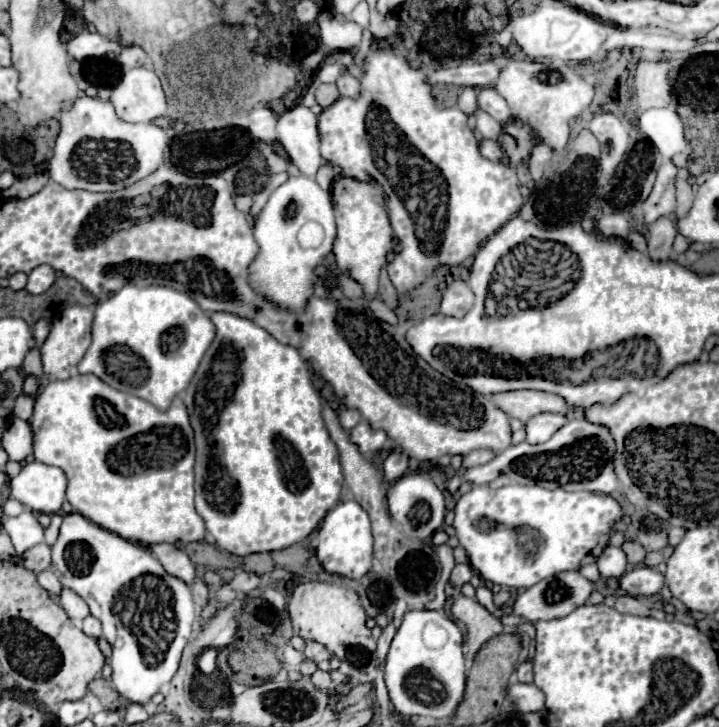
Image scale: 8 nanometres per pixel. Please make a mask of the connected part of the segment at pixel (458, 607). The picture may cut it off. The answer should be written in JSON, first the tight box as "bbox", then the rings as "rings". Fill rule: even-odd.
{"bbox":[452,595,504,661],"rings":[[[458,595],[454,599],[452,615],[454,615],[454,619],[462,621],[468,629],[468,653],[466,653],[468,661],[474,659],[478,649],[488,639],[492,639],[492,637],[496,637],[504,631],[500,619],[490,615],[488,609],[482,607],[476,599],[470,599],[470,597],[464,597],[464,595]]]}

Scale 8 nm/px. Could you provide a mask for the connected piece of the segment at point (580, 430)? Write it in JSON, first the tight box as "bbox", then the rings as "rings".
{"bbox":[462,419,618,493],"rings":[[[572,419],[562,429],[558,429],[546,443],[542,443],[542,445],[530,445],[530,443],[522,441],[518,445],[510,445],[508,449],[504,449],[502,453],[498,453],[490,463],[472,467],[468,471],[462,471],[462,479],[464,481],[472,481],[474,485],[482,485],[482,483],[490,483],[498,475],[508,475],[512,479],[512,483],[518,483],[518,485],[542,485],[546,489],[556,489],[556,487],[562,485],[566,489],[570,487],[568,491],[612,493],[612,491],[618,489],[618,479],[616,479],[614,463],[612,463],[614,461],[614,453],[616,453],[616,443],[614,443],[614,437],[608,431],[608,427],[590,423],[588,419]]]}

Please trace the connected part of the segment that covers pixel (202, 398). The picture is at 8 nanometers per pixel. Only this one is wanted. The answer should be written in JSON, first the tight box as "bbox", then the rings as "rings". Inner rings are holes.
{"bbox":[184,311,342,555],"rings":[[[216,311],[210,315],[212,323],[216,325],[216,339],[206,351],[204,359],[200,361],[200,367],[190,383],[190,387],[184,393],[184,405],[190,415],[190,425],[194,429],[194,443],[196,443],[196,463],[194,463],[194,489],[196,489],[196,505],[198,515],[204,519],[208,533],[214,537],[216,545],[224,551],[230,551],[234,555],[250,555],[250,553],[262,553],[262,551],[278,551],[286,549],[294,543],[304,541],[324,519],[324,515],[338,503],[340,491],[342,491],[342,469],[338,459],[338,449],[334,441],[330,439],[330,433],[322,419],[322,401],[320,395],[314,391],[310,381],[310,371],[306,361],[300,357],[296,347],[278,343],[266,329],[258,327],[254,321],[246,317],[238,317],[234,313]]]}

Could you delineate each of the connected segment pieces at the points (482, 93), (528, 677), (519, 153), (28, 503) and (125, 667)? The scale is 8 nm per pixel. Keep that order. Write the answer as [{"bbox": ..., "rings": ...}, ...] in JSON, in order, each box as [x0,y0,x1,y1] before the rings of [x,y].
[{"bbox":[478,87,512,125],"rings":[[[492,87],[478,91],[478,107],[490,113],[500,125],[504,125],[506,121],[512,121],[512,111],[508,109],[508,103],[504,103],[504,99],[500,99],[500,95],[496,95]]]},{"bbox":[516,661,532,683],"rings":[[[522,661],[516,665],[516,679],[522,681],[522,683],[530,683],[532,681],[532,661]]]},{"bbox":[498,123,536,167],"rings":[[[506,123],[504,131],[498,139],[498,143],[504,149],[504,163],[510,167],[518,167],[524,165],[528,161],[530,149],[536,145],[536,135],[520,125],[520,123]]]},{"bbox":[10,461,68,513],"rings":[[[28,461],[22,465],[20,473],[10,479],[10,491],[12,491],[14,499],[18,499],[24,507],[30,507],[36,513],[58,513],[64,503],[66,483],[68,481],[66,481],[66,475],[62,469],[44,465],[40,461]]]},{"bbox":[50,513,196,705],"rings":[[[80,513],[64,515],[60,535],[52,547],[50,569],[60,583],[78,593],[90,607],[90,613],[102,621],[104,637],[112,645],[110,667],[114,689],[128,703],[146,705],[160,691],[160,687],[174,677],[180,653],[192,635],[196,613],[188,585],[176,577],[170,577],[148,549],[134,545],[108,529],[102,529]]]}]

